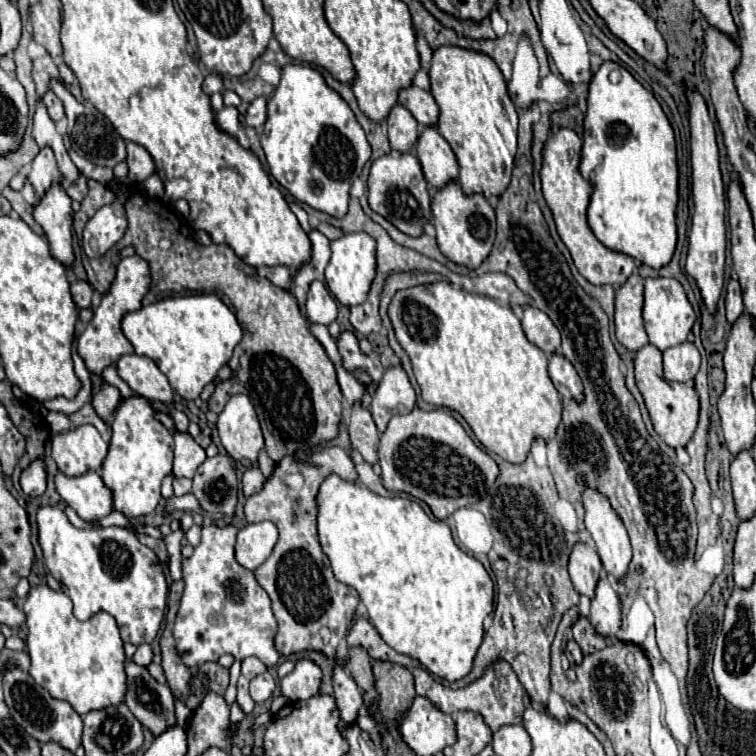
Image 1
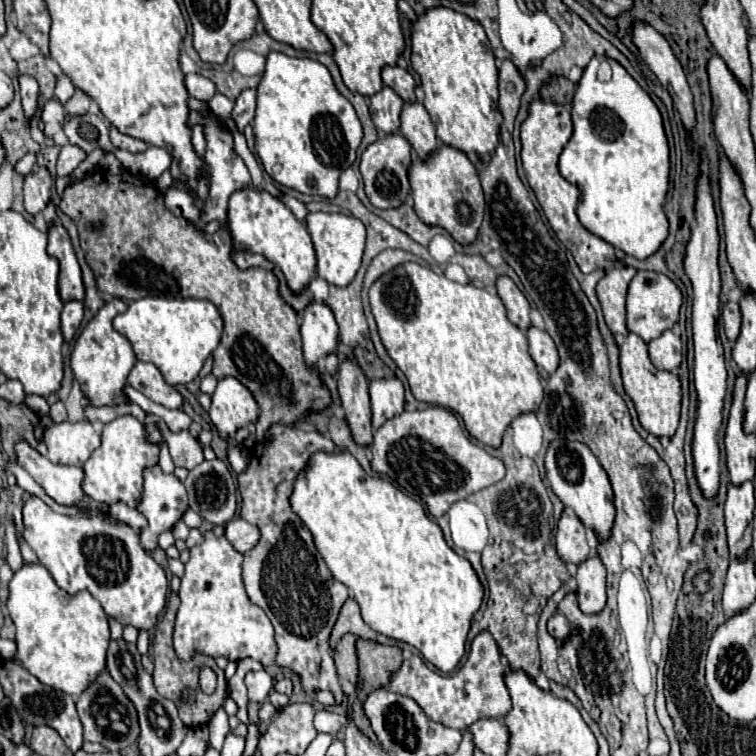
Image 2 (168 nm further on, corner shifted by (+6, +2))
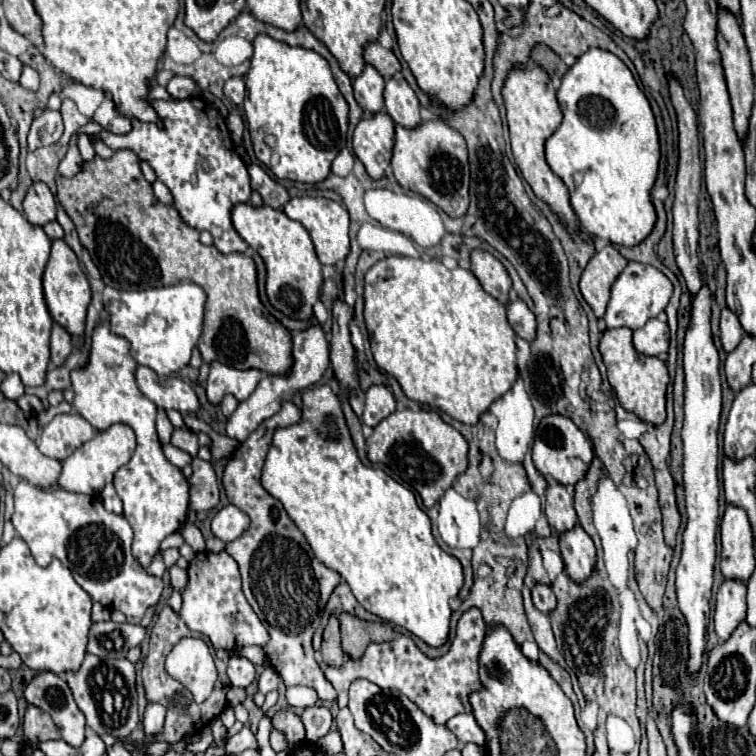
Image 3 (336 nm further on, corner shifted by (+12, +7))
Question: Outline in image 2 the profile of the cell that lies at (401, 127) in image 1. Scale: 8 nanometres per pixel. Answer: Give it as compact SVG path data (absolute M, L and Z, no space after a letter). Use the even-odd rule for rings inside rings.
M384 86L378 94L370 96L370 114L374 126L384 134L400 132L400 114L404 100L388 86Z

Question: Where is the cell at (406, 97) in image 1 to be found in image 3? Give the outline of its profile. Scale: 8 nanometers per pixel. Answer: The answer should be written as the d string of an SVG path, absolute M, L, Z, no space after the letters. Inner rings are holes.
M372 41L364 47L364 61L370 63L372 67L378 69L378 73L384 77L384 79L390 79L394 77L402 67L400 67L400 61L396 59L396 55L390 51L390 49L384 49L380 45L380 41Z

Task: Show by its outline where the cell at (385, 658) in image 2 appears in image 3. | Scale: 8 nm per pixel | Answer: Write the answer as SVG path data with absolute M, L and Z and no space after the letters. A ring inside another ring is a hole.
M342 611L338 619L340 619L340 631L342 631L342 649L352 659L362 657L368 643L392 641L396 637L396 631L392 629L390 623L364 621L346 611Z

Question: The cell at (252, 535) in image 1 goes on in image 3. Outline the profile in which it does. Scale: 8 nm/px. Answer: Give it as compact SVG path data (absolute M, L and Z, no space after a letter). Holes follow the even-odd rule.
M226 505L222 507L214 519L212 519L212 535L222 539L224 543L230 543L238 539L250 525L250 519L244 511L236 509L236 505Z

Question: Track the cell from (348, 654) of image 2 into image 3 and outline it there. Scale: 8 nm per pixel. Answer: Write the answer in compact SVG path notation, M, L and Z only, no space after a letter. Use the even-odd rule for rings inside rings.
M332 615L328 619L320 653L322 653L322 661L332 667L340 667L344 663L344 651L342 651L342 643L340 643L340 625L338 625L336 615Z

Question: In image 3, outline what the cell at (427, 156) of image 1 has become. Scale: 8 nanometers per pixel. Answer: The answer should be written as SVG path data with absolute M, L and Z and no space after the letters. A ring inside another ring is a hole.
M396 73L396 77L386 79L384 87L384 103L388 115L394 119L394 123L412 127L418 125L420 119L420 101L408 81L402 77L402 73Z

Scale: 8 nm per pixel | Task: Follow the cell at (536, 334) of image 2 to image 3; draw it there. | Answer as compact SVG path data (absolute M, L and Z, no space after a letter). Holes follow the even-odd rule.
M518 297L510 299L510 303L506 305L506 317L516 335L520 335L522 339L532 341L536 337L536 317L522 299Z

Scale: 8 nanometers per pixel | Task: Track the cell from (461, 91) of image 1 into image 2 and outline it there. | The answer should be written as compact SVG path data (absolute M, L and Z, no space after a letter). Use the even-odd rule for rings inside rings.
M450 8L428 10L412 24L412 68L420 76L424 108L436 126L438 140L446 142L446 146L462 150L472 158L488 162L490 154L494 154L498 146L502 112L498 110L498 68L482 26Z

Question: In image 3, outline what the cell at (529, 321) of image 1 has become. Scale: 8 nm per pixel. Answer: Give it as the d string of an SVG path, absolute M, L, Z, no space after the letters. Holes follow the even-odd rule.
M472 249L470 253L470 269L480 281L480 285L502 305L510 301L512 281L504 269L504 265L484 249Z

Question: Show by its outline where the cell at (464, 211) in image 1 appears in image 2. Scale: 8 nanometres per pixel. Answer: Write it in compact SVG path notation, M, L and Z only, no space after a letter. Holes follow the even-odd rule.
M442 146L426 162L414 160L410 166L410 186L414 210L426 226L444 228L462 246L478 238L486 202L478 172L466 154L452 146Z

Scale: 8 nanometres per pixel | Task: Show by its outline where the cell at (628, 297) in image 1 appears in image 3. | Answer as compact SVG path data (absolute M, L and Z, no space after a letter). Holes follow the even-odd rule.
M606 245L594 253L592 261L588 261L584 273L580 275L580 293L598 319L604 317L610 299L610 287L626 263L628 261L612 245Z

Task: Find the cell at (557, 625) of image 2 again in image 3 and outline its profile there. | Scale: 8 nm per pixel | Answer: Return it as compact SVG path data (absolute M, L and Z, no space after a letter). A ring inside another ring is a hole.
M536 583L536 585L532 587L532 601L534 601L536 609L540 609L540 611L546 613L546 615L556 607L556 597L554 597L550 585Z

